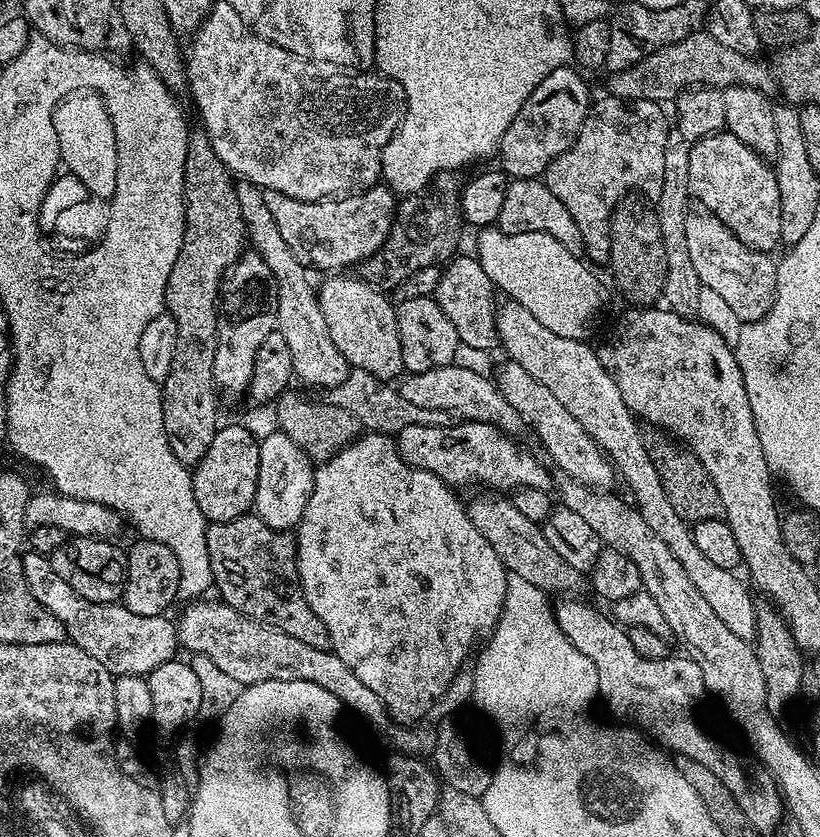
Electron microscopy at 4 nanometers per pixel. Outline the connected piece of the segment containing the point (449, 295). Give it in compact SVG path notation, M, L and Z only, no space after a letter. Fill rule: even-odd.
M475 255L459 256L443 265L440 280L434 291L434 299L438 302L438 306L442 306L442 314L446 314L450 322L454 322L454 330L458 330L462 344L488 350L492 348L491 344L495 345L498 340L496 334L498 304L495 299L492 301L494 286Z

